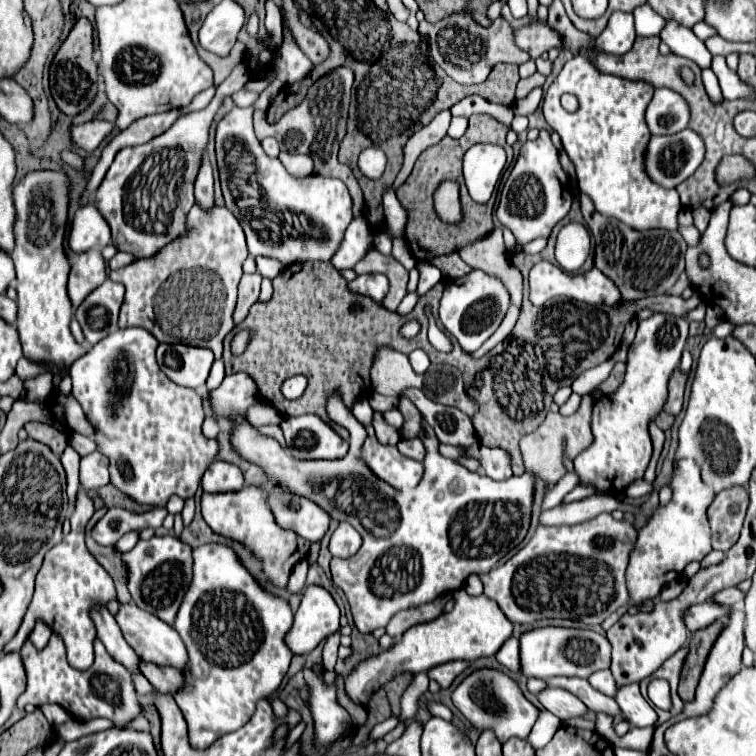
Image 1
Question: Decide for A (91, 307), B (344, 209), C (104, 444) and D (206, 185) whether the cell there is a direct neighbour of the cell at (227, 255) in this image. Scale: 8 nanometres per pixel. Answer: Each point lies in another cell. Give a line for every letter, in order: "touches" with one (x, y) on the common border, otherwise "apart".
A: touches (123, 299)
B: touches (240, 227)
C: touches (144, 329)
D: touches (204, 209)

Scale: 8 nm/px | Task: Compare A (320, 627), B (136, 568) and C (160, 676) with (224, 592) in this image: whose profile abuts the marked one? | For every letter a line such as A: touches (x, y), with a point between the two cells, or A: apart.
A: touches (286, 634)
B: touches (188, 588)
C: touches (184, 683)

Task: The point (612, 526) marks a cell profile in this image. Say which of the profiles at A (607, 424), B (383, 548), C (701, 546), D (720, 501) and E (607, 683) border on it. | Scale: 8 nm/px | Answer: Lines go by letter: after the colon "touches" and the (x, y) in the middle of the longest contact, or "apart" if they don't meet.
A: apart
B: touches (488, 572)
C: touches (627, 568)
D: apart
E: apart

